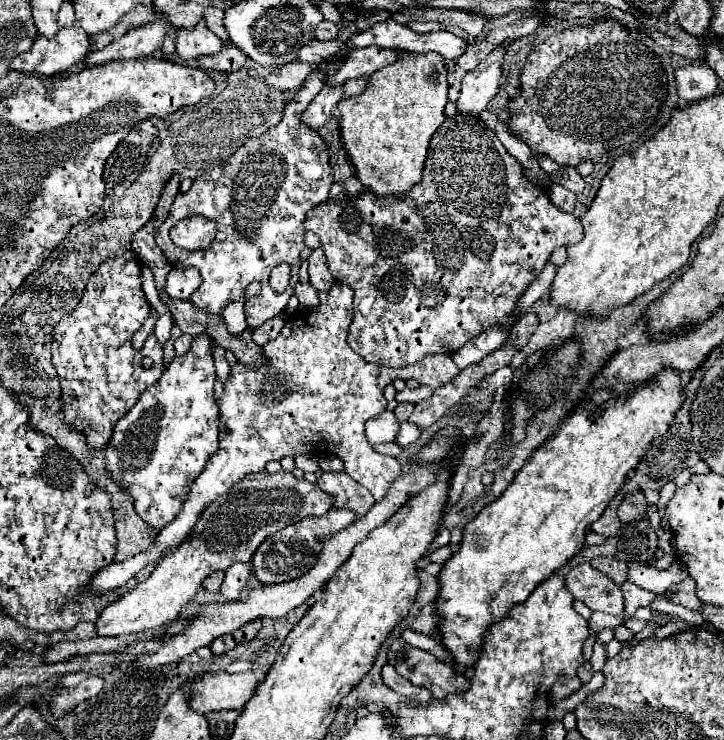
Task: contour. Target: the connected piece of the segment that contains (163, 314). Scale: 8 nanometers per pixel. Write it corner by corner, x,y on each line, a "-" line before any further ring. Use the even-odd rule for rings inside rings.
157,300
153,308
155,308
157,314
159,314
159,320
157,320
157,324
155,324
155,336
157,336
159,344
163,346
163,344
169,340
169,330
171,330
171,326
173,326
173,318
171,318
169,308
165,308
165,304
163,304
161,300

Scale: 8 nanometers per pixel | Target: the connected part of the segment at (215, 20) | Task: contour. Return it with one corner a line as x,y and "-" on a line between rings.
209,8
209,10
205,10
205,24
209,26
209,30
213,30
223,42
229,42
227,40
227,32
225,32
225,28
223,28
223,12
221,10
217,10
217,8

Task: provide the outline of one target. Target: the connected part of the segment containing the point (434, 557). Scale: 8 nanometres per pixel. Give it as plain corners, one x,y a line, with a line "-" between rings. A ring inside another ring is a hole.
443,546
443,548
437,548
435,552
429,552
429,554
427,554
427,558
429,558
431,562
437,562
437,564
443,564
443,562
447,562
451,556
453,556
453,550
451,550
451,546

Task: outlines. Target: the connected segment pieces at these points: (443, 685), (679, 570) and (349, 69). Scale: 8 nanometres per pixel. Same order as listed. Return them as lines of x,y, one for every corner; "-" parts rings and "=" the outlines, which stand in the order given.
403,638
389,646
389,664
395,666
399,674
409,678
415,686
425,686
435,698
445,698
447,694
461,692
465,688
465,676
457,674
453,666
439,662
433,654
413,648
=
639,560
629,562
629,568
627,568
629,582
633,582
635,586
643,590
651,590
655,594
665,594
669,588
681,584
685,578
689,578
689,570
685,570
683,562
675,562
665,572
657,570
651,564
639,562
=
369,46
369,48
357,48
349,52
349,58
343,60
341,68
333,78
327,78
329,86
341,86
353,78
363,78
373,74
375,70
381,70
389,62
397,60
399,50
389,50
389,48
379,48
379,46

